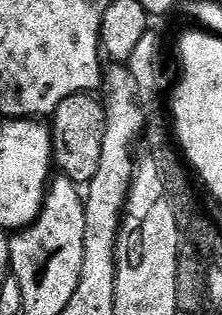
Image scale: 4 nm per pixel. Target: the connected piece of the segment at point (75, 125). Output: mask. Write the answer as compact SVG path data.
M91 93L65 97L61 105L57 105L55 114L50 116L49 130L51 132L51 158L58 174L62 178L73 181L76 185L86 185L97 177L97 165L101 165L101 153L103 152L103 134L107 124L107 113L102 102L95 100Z

